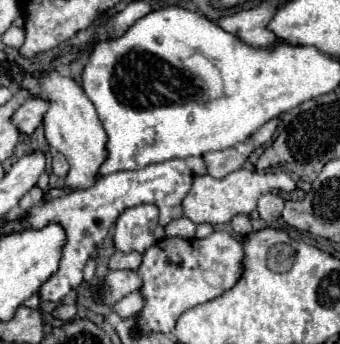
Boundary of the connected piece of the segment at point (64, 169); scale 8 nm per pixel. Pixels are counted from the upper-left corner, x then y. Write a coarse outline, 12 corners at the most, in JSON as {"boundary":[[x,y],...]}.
{"boundary":[[60,152],[52,154],[52,170],[66,178],[70,164]]}

